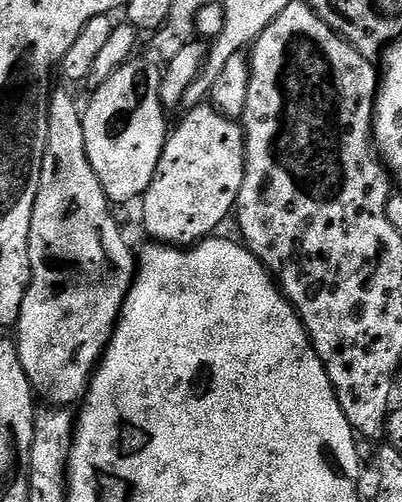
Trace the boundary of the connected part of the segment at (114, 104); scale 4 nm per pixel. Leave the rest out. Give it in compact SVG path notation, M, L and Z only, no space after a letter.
M140 59L129 60L110 78L106 78L102 86L95 88L91 93L92 101L89 102L88 108L86 104L82 112L86 154L90 158L90 166L94 166L94 174L98 174L98 182L102 182L102 190L113 205L128 204L131 200L139 201L143 197L144 191L148 189L158 170L158 162L162 158L162 150L165 142L168 141L170 131L169 113L160 100L163 71Z

